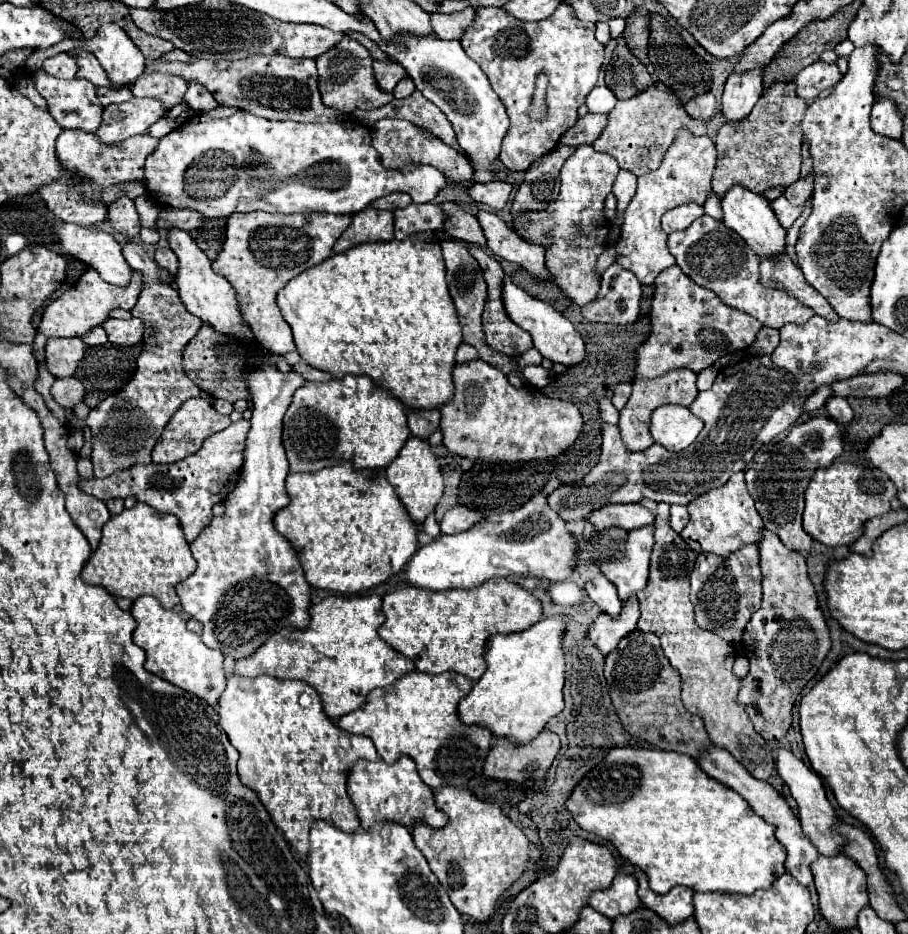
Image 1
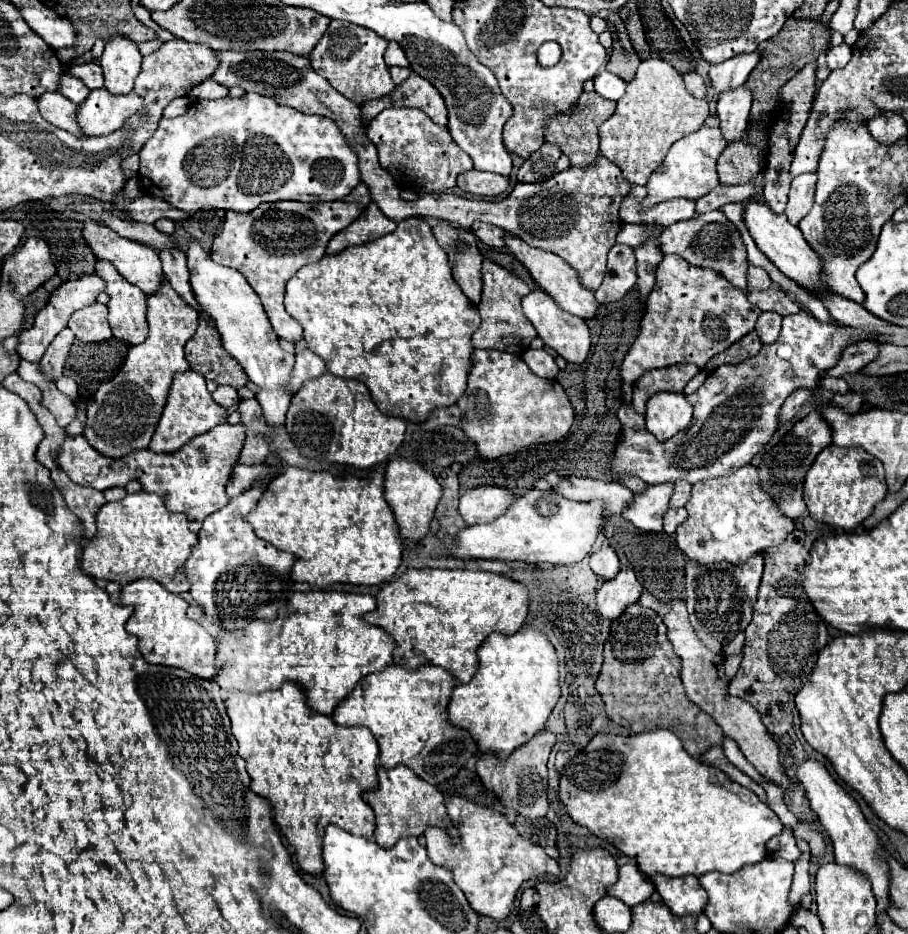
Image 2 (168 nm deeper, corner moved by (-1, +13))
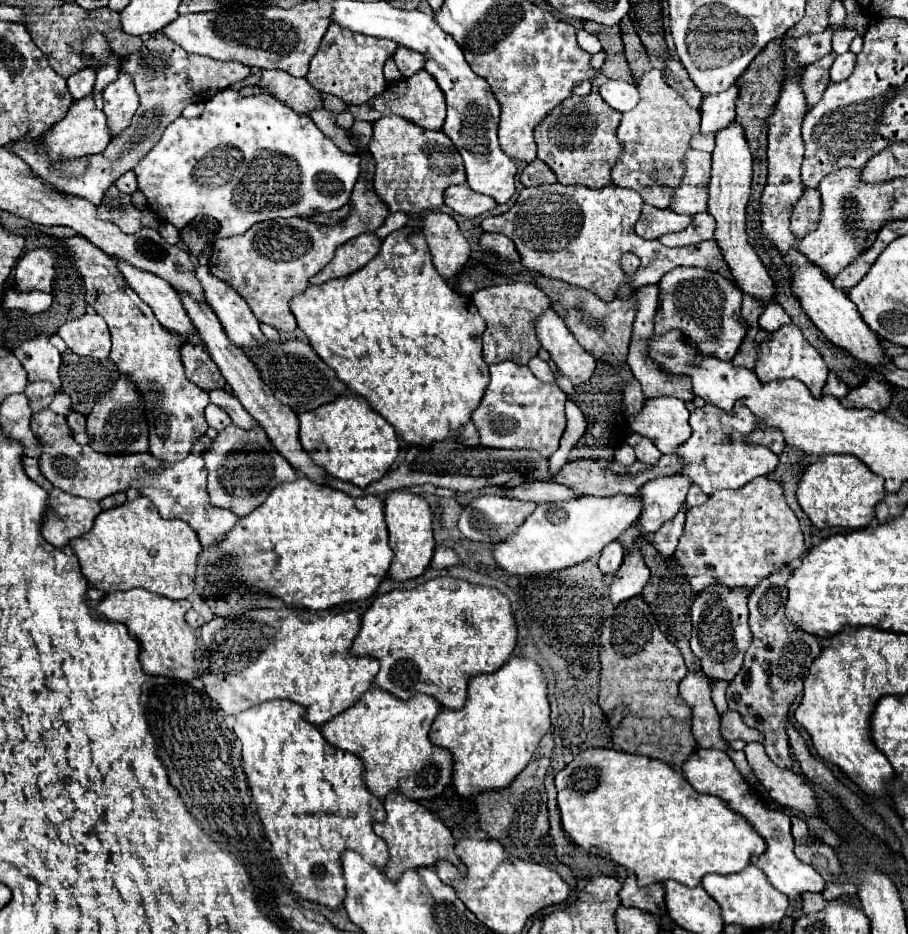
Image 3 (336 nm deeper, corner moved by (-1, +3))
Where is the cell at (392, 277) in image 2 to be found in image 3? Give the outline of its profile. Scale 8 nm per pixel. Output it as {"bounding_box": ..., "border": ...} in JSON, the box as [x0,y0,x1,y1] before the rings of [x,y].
{"bounding_box":[290,225,488,445],"border":[[[404,225],[402,229],[390,233],[382,243],[380,253],[370,263],[366,263],[362,269],[358,269],[346,277],[340,277],[340,279],[330,279],[322,285],[308,285],[304,293],[294,295],[290,299],[290,311],[296,317],[298,327],[304,331],[310,345],[318,353],[318,357],[336,373],[336,377],[342,383],[346,383],[346,387],[352,393],[364,397],[368,401],[368,405],[376,413],[380,413],[396,429],[396,433],[410,445],[430,445],[434,441],[454,439],[458,435],[458,429],[470,421],[474,407],[480,403],[480,399],[484,395],[484,389],[488,383],[488,365],[482,359],[482,333],[484,333],[486,325],[484,325],[484,319],[478,315],[476,307],[472,313],[470,313],[470,309],[472,309],[472,299],[468,295],[458,293],[452,287],[448,287],[448,283],[438,275],[438,271],[432,263],[424,233],[418,225]]]}

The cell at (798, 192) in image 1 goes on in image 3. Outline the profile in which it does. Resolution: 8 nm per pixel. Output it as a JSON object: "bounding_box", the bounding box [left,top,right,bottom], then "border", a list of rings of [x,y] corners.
{"bounding_box":[790,189,820,239],"border":[[[806,189],[802,199],[796,203],[790,219],[790,231],[802,239],[806,233],[810,233],[818,225],[820,215],[820,195],[816,189]]]}

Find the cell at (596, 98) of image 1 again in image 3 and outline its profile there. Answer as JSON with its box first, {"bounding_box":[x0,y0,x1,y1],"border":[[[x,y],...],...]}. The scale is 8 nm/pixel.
{"bounding_box":[598,81,638,111],"border":[[[606,81],[598,89],[600,97],[616,111],[630,111],[638,105],[638,89],[626,81]]]}

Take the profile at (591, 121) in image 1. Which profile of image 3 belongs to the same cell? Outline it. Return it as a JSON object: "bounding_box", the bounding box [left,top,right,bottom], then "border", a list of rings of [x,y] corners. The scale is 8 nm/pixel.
{"bounding_box":[534,91,620,189],"border":[[[592,91],[586,97],[572,95],[564,99],[536,129],[534,139],[538,145],[538,159],[548,163],[562,185],[586,185],[600,189],[612,183],[610,171],[620,155],[620,143],[616,139],[616,127],[620,123],[620,111],[614,111],[602,103],[602,97]]]}

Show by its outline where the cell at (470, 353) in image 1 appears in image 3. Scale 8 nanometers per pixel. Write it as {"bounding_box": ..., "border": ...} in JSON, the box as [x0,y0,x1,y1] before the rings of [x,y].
{"bounding_box":[472,283,550,365],"border":[[[510,283],[484,287],[472,293],[472,301],[478,307],[478,313],[486,321],[484,331],[484,361],[500,363],[514,361],[518,365],[526,365],[540,349],[540,341],[534,333],[534,317],[546,307],[550,307],[550,299],[534,285],[534,283]]]}

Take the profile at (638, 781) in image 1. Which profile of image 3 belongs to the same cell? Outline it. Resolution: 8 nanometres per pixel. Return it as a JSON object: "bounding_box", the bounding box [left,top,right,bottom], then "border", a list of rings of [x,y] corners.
{"bounding_box":[554,747,766,887],"border":[[[592,747],[578,753],[574,761],[568,763],[554,779],[564,831],[587,853],[610,858],[634,871],[640,887],[664,883],[668,879],[674,879],[686,887],[696,887],[704,875],[738,873],[750,865],[754,855],[762,855],[766,851],[766,841],[748,819],[742,819],[742,815],[720,797],[702,795],[692,789],[678,769],[660,759]]]}

